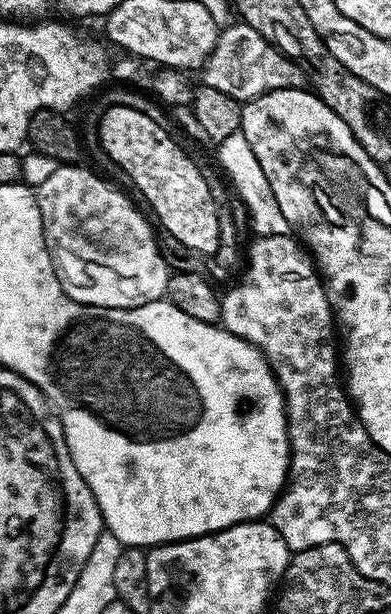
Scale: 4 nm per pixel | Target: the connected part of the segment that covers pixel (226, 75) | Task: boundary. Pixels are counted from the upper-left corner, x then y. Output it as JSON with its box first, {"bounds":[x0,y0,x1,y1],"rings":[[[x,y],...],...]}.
{"bounds":[201,22,305,102],"rings":[[[235,22],[232,28],[224,27],[220,31],[219,40],[207,57],[201,75],[206,87],[221,90],[221,94],[229,94],[240,102],[256,100],[258,96],[273,90],[301,88],[305,84],[303,70],[294,60],[290,60],[261,34],[257,34],[257,30],[242,22]]]}

